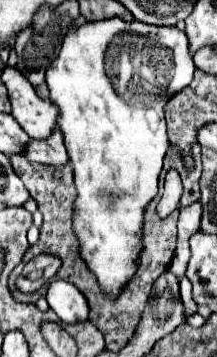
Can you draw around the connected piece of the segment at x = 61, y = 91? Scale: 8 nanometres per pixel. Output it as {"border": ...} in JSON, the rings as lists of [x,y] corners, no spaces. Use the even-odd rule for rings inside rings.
{"border":[[[109,18],[107,22],[87,22],[79,28],[71,26],[59,56],[47,68],[49,98],[61,110],[59,128],[65,136],[77,186],[73,232],[79,240],[81,258],[95,274],[99,288],[109,300],[119,298],[125,284],[137,272],[139,254],[143,252],[143,212],[157,194],[163,156],[169,148],[163,106],[167,104],[167,98],[175,94],[175,90],[181,90],[191,82],[193,72],[195,64],[185,32],[177,28],[147,26],[143,22],[129,24],[121,18]],[[121,32],[147,36],[159,46],[169,48],[173,54],[173,68],[169,72],[167,86],[159,90],[157,100],[141,108],[123,102],[105,74],[105,50],[113,36]]]}

